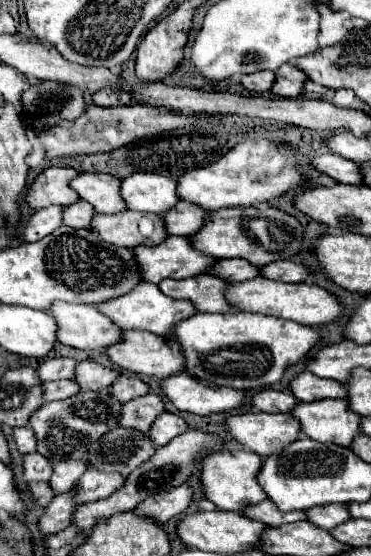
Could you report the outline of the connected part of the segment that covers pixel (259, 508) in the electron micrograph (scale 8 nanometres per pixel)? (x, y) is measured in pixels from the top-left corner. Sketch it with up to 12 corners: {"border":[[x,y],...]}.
{"border":[[271,501],[249,505],[245,515],[269,527],[307,519],[305,511],[279,513]]}

